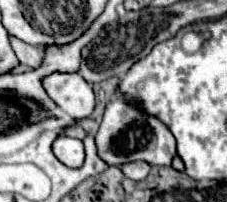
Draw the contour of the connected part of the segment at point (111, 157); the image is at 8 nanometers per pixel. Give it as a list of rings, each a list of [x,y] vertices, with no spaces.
[[[116,97],[104,113],[100,123],[100,137],[96,135],[98,155],[108,165],[124,165],[130,161],[146,161],[148,165],[170,165],[176,157],[176,139],[168,127],[156,117],[144,115],[140,109],[128,105],[122,97]]]

